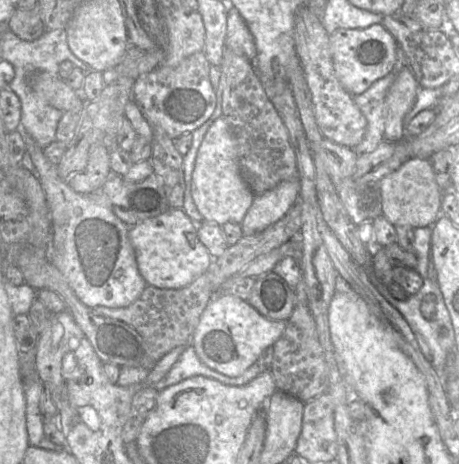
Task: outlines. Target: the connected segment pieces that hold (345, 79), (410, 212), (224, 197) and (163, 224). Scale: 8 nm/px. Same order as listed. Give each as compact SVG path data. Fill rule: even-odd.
M381 24L365 29L337 29L329 35L335 76L352 96L364 93L375 81L387 76L397 60L398 44Z
M411 158L378 182L382 216L394 226L432 227L441 211L443 192L430 160Z
M224 117L213 122L198 149L190 192L202 220L221 226L228 222L240 224L255 199L241 175L237 145Z
M170 207L166 212L130 226L129 238L135 251L139 273L149 286L162 289L180 289L191 284L206 272L214 262L207 248L197 236L197 229L183 209Z

